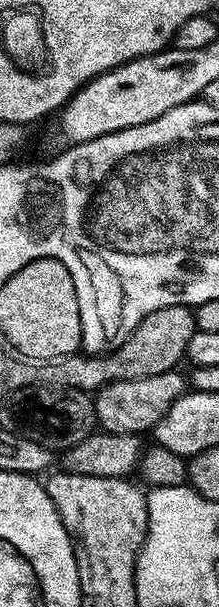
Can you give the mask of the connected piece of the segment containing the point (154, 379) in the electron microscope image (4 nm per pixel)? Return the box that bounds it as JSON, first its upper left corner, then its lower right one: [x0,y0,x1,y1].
[94,371,186,435]

